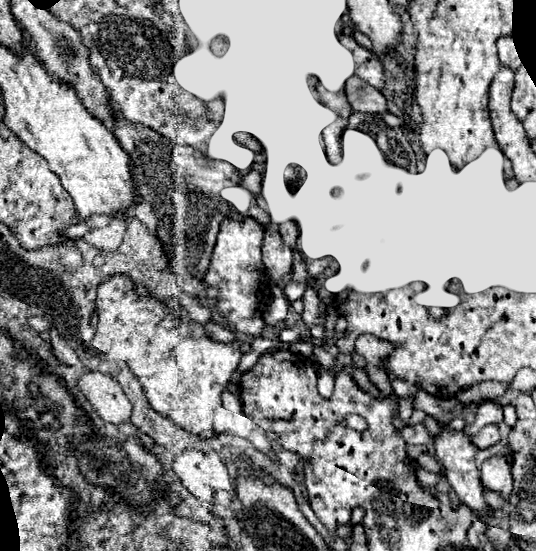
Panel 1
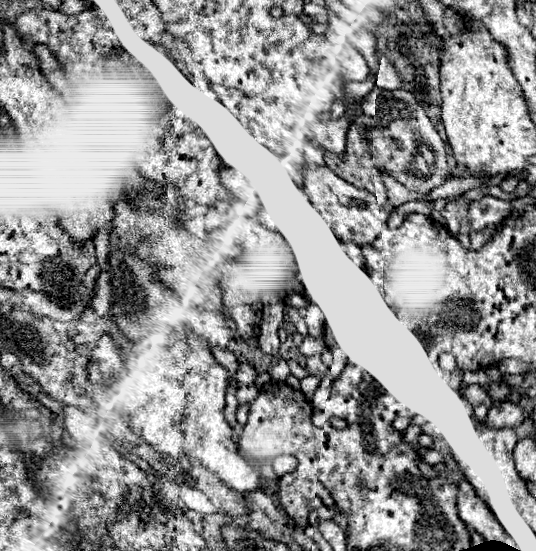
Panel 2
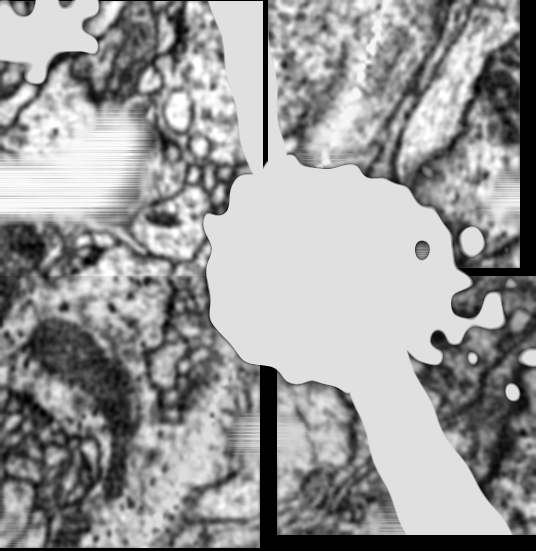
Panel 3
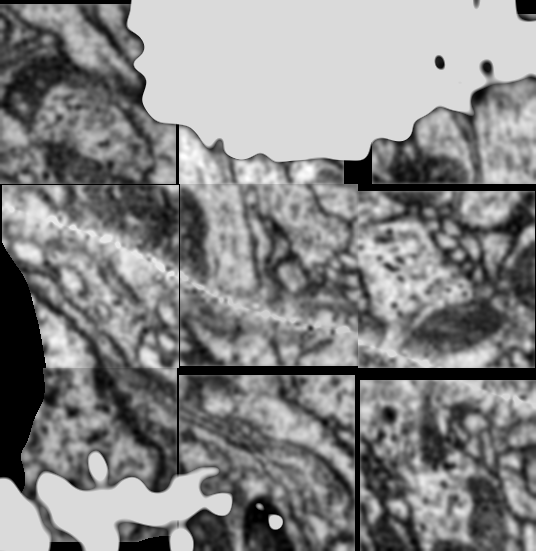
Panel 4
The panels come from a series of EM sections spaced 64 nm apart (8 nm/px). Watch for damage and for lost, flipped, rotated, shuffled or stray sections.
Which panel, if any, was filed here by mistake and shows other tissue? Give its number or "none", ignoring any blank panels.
none

